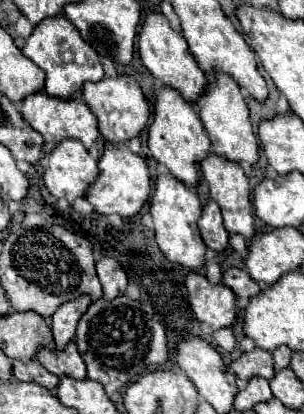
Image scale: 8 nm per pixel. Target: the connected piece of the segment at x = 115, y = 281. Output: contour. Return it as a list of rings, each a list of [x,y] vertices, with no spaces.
[[[101,258],[95,268],[97,268],[97,276],[101,280],[101,286],[103,286],[103,298],[105,300],[113,300],[125,292],[127,276],[117,260]]]

